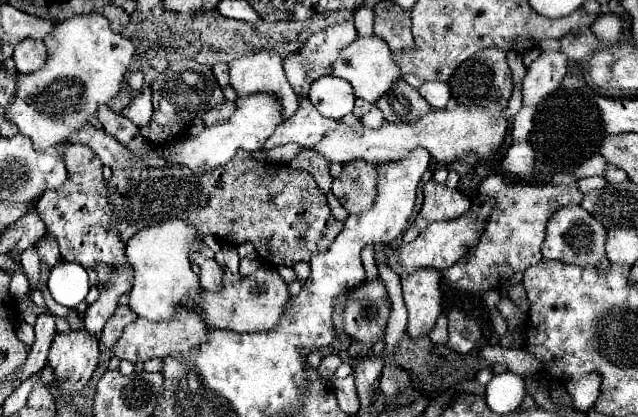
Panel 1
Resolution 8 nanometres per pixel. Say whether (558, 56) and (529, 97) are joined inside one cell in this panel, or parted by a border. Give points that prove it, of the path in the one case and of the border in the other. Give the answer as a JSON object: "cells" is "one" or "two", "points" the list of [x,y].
{"cells":"one","points":[[545,61],[539,87]]}

